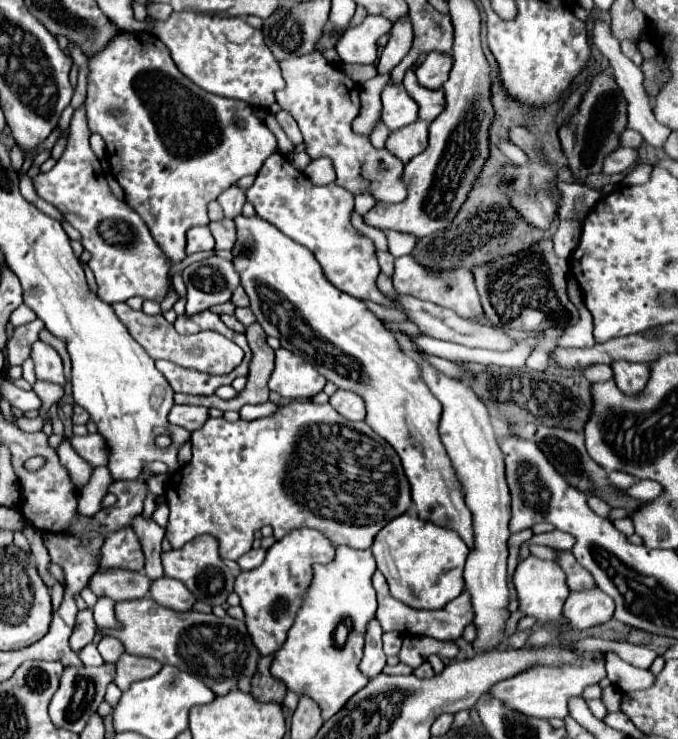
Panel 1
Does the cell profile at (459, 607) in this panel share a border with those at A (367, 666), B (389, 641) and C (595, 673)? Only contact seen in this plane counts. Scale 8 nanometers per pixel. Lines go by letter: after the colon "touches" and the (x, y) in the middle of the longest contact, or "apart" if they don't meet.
A: touches (379, 624)
B: touches (394, 632)
C: apart

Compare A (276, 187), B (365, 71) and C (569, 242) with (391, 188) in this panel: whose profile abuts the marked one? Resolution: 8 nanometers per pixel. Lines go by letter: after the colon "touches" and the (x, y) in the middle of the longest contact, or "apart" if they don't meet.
A: touches (343, 188)
B: touches (348, 75)
C: apart

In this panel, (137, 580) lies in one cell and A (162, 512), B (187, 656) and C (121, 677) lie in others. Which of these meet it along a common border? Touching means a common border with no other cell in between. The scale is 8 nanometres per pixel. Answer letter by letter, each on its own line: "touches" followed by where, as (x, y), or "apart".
A: apart
B: touches (131, 599)
C: apart

